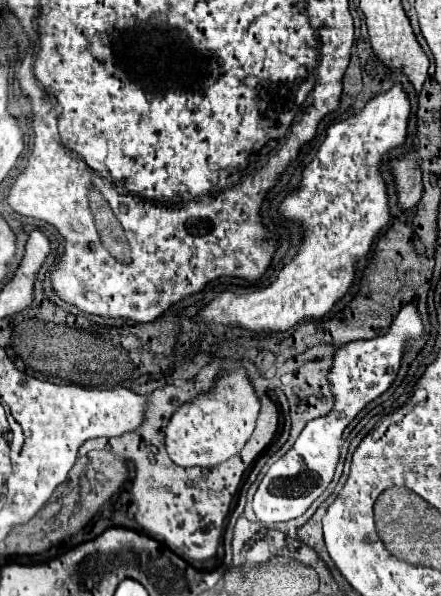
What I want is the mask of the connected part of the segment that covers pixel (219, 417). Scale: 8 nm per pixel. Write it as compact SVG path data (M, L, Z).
M223 371L217 375L209 393L199 393L175 411L165 429L167 453L181 467L215 467L243 449L255 429L257 415L259 395L255 393L247 371Z

